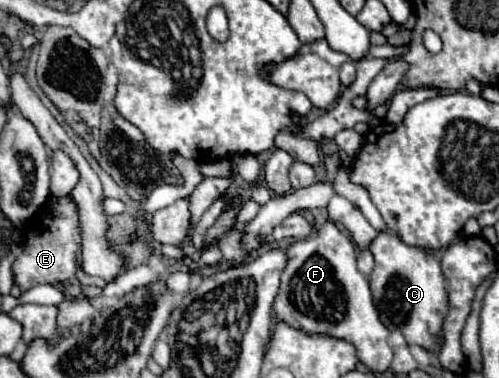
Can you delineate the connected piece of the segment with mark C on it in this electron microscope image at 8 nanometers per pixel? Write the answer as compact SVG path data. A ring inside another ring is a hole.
M391 231L379 233L369 245L375 267L369 275L373 301L379 311L381 323L395 331L399 329L407 345L419 345L427 351L437 351L441 345L441 327L447 315L447 291L441 263L419 247L405 245Z

